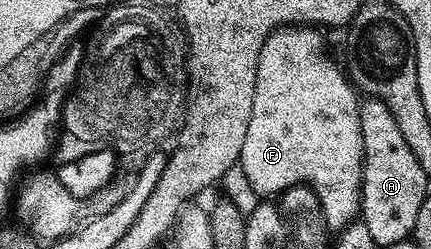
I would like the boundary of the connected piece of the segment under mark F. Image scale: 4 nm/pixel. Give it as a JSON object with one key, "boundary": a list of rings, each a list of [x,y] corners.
{"boundary":[[[294,24],[276,30],[259,52],[259,68],[255,76],[255,104],[251,108],[251,124],[247,124],[247,140],[239,163],[261,196],[280,195],[293,186],[306,185],[318,197],[328,229],[339,232],[358,217],[361,209],[361,165],[363,164],[363,132],[359,128],[359,94],[346,71],[325,58],[321,38],[316,29]]]}

